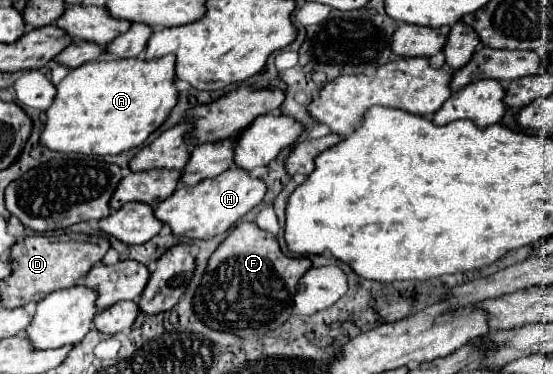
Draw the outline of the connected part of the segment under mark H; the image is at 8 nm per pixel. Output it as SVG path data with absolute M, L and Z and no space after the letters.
M230 167L218 177L204 179L194 187L182 185L168 199L160 201L154 209L156 219L170 227L174 237L186 239L210 239L214 235L226 233L234 223L238 223L254 205L258 205L266 195L266 185L260 179L252 179L240 167Z

